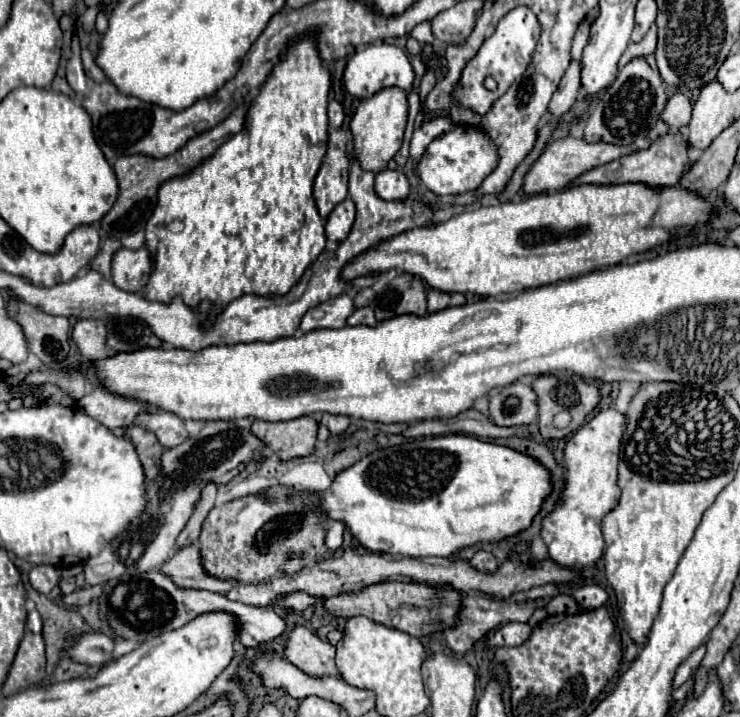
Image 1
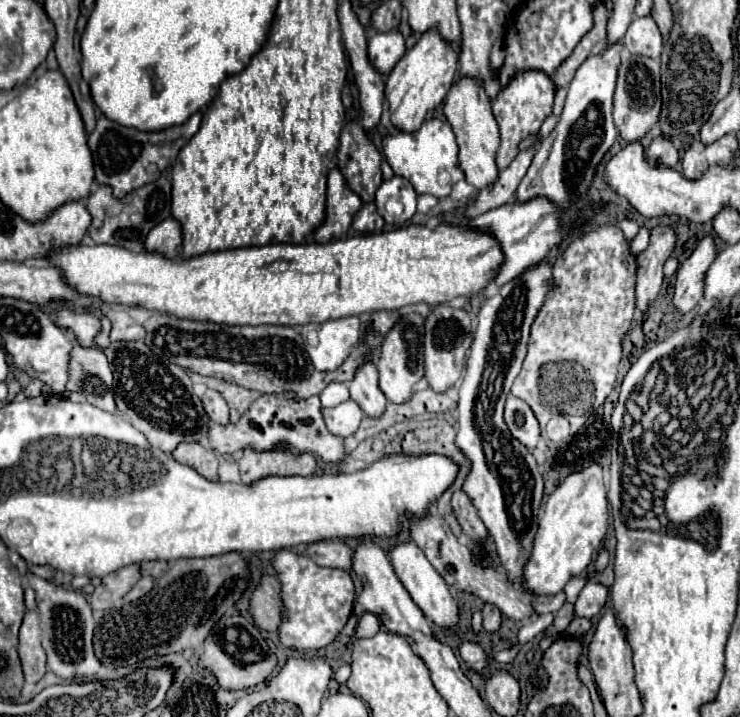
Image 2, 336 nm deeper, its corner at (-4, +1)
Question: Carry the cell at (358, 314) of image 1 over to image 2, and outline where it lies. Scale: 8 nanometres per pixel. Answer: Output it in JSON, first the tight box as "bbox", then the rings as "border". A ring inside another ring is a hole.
{"bbox":[349,363,387,419],"border":[[[373,363],[363,365],[355,379],[349,385],[351,391],[351,399],[365,411],[367,417],[379,419],[385,413],[387,407],[387,399],[385,395],[379,391],[379,383],[377,383],[377,371]]]}

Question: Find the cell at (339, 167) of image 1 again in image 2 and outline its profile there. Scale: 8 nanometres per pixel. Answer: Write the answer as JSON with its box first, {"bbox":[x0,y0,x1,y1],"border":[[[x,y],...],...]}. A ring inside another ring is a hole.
{"bbox":[313,171,363,243],"border":[[[339,171],[329,173],[327,181],[327,207],[325,207],[325,219],[321,227],[313,231],[313,237],[317,243],[329,243],[339,239],[353,223],[353,217],[361,209],[363,201],[353,193],[347,191],[347,185],[343,183],[343,175]]]}

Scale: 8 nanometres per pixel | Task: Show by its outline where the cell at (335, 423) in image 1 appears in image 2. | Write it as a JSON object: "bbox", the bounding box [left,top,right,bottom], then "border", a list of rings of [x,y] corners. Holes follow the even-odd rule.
{"bbox":[321,399,363,437],"border":[[[353,399],[343,401],[331,409],[321,407],[321,413],[323,413],[327,429],[339,437],[351,437],[363,419],[363,411]]]}

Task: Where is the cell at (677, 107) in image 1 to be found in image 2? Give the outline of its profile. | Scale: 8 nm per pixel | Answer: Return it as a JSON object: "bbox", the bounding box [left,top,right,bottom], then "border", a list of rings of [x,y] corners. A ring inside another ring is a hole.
{"bbox":[647,135,679,167],"border":[[[659,135],[659,137],[653,139],[653,143],[651,143],[649,151],[647,151],[647,161],[651,165],[661,163],[663,167],[675,167],[677,161],[679,161],[679,155],[677,155],[677,149],[673,147],[673,143]]]}

